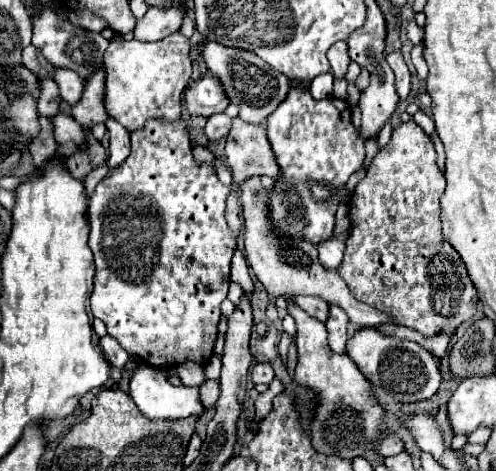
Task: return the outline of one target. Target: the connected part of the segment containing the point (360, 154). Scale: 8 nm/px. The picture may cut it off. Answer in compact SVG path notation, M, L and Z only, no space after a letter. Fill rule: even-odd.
M296 86L288 92L288 98L280 102L278 110L268 116L268 140L284 174L284 180L276 182L270 190L272 224L276 224L280 234L318 244L332 236L338 202L334 198L328 202L314 202L306 180L318 178L332 186L346 182L364 162L364 138L360 138L360 132L352 126L350 110L342 100L314 100L308 88Z

